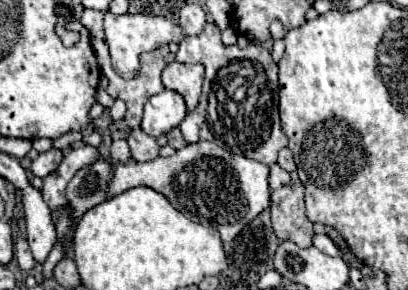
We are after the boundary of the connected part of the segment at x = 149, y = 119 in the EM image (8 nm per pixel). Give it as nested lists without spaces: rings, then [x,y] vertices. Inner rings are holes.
[[[164,90],[144,104],[142,130],[148,136],[160,136],[176,128],[186,116],[186,102],[178,92]]]

